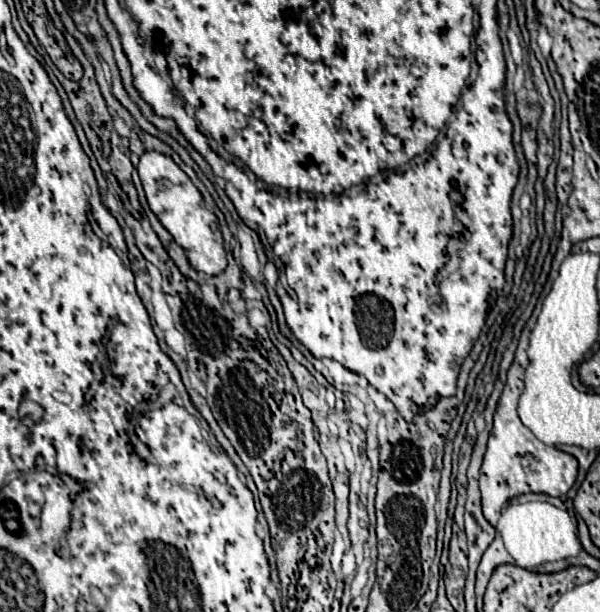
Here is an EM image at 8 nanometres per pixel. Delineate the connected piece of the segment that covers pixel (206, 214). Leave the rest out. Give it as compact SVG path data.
M145 151L141 155L137 171L153 213L173 235L175 243L181 245L185 251L191 251L189 263L205 275L223 273L227 267L227 257L223 247L223 235L219 231L219 221L211 209L203 207L203 195L193 185L189 175L183 173L169 155L163 155L159 151Z

